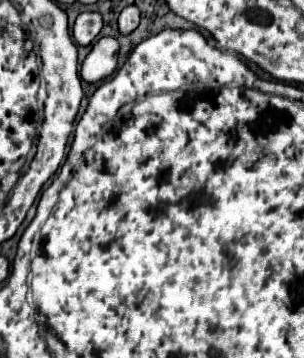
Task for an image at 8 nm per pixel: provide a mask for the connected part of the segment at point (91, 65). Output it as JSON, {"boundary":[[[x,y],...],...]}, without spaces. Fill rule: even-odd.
{"boundary":[[[104,36],[92,44],[90,54],[82,62],[82,78],[86,82],[98,82],[108,78],[118,64],[118,40]]]}

